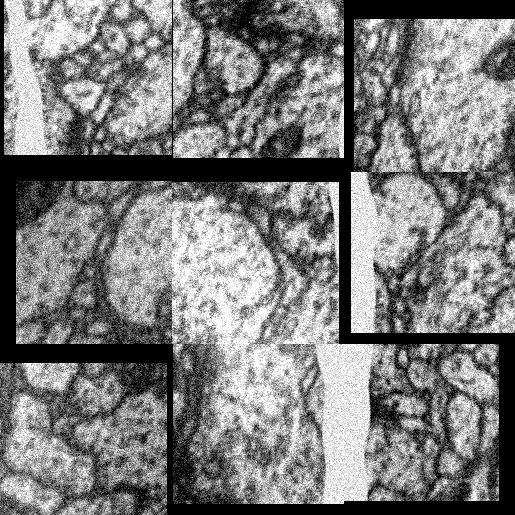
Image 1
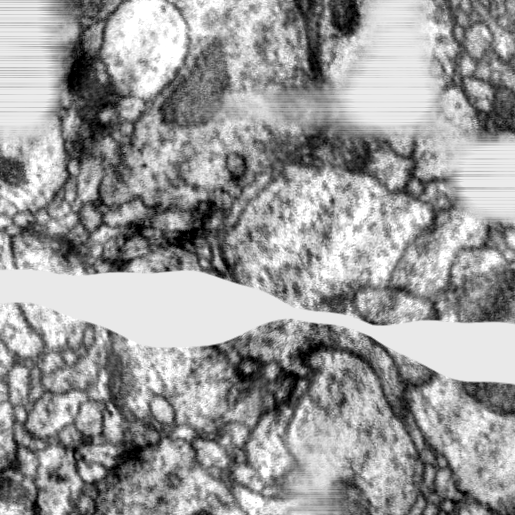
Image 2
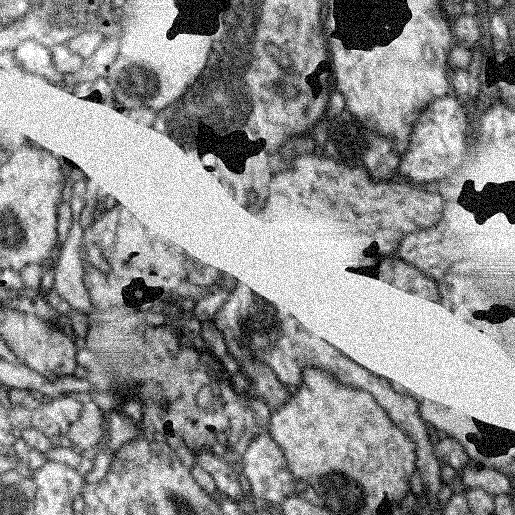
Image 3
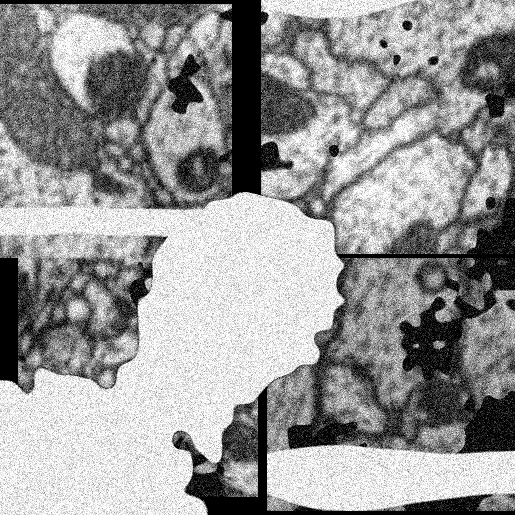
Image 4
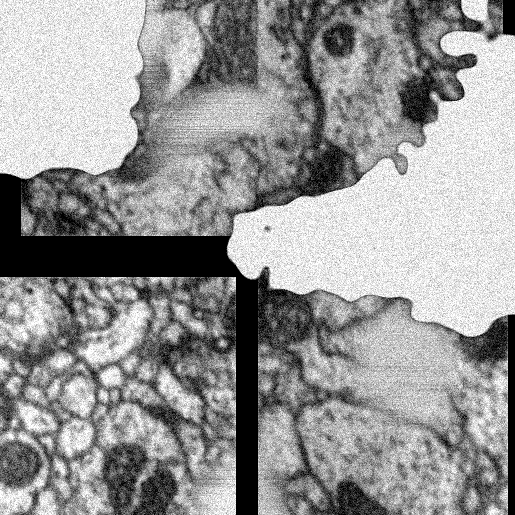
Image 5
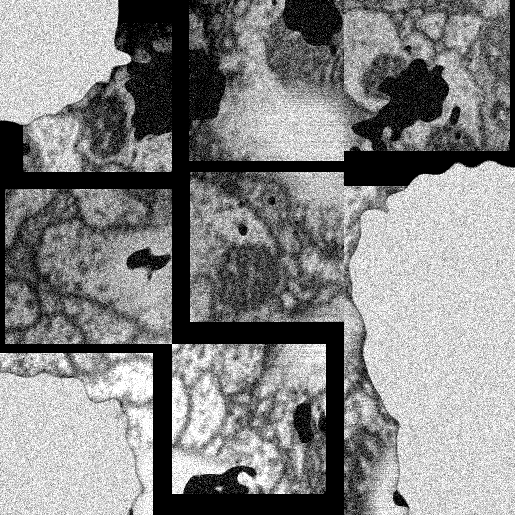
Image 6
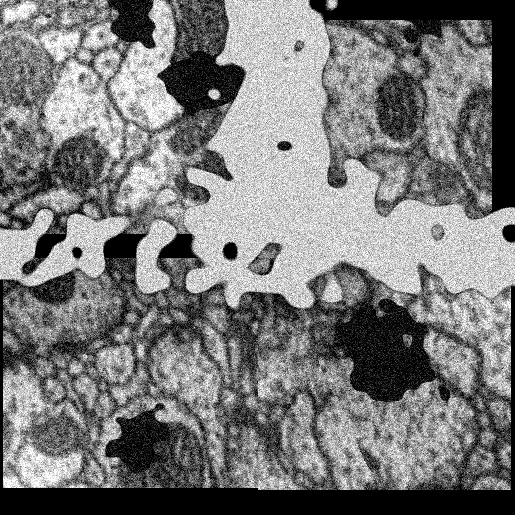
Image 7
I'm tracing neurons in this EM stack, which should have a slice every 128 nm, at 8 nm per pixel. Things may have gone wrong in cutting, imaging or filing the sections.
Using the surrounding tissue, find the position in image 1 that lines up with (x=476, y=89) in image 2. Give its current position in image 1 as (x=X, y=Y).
(x=376, y=131)

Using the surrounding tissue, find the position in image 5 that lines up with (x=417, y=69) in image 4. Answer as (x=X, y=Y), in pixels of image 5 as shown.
(x=350, y=308)

